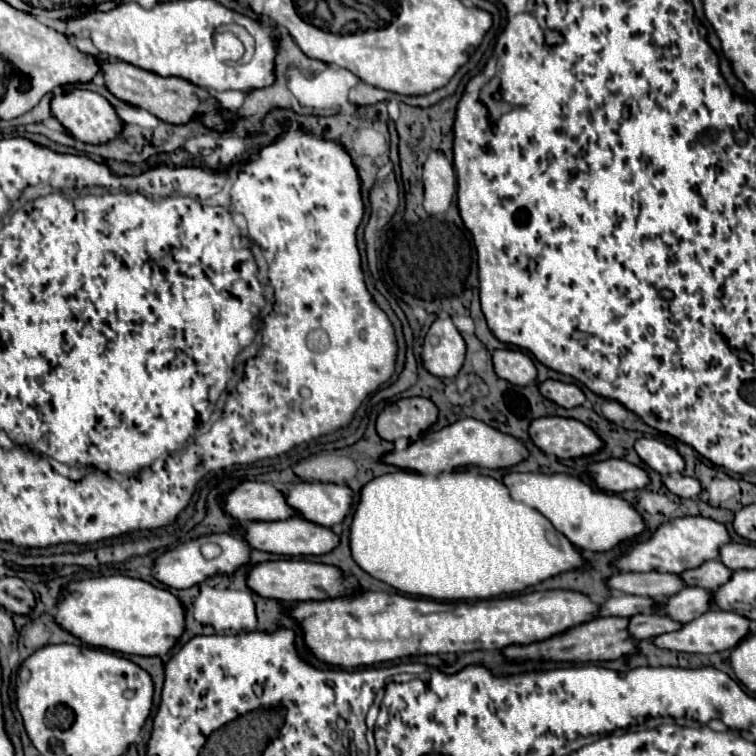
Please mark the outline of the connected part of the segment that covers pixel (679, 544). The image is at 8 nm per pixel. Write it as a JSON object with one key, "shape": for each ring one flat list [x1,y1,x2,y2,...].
{"shape":[[705,516,675,518,659,526,659,530,645,542,637,542,627,554,617,560,617,568,623,572,675,572,681,574,691,568,699,568,707,560,717,560,721,544,733,542,723,522]]}

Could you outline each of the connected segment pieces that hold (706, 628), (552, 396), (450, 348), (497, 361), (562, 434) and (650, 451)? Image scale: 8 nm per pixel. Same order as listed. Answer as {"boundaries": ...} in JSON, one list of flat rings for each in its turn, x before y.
{"boundaries":[[[709,610,709,612,701,614,697,620,687,622,681,630,653,638,653,642,665,650,687,652,687,654,713,654,713,652,733,650,749,634,749,624,751,624,751,620,745,620,745,616,737,616,737,612]],[[547,380,541,386,541,394,563,408,575,408,585,402,585,394,575,384,563,384,557,380]],[[449,316,437,318,431,324,423,344,425,368,435,376,453,378,465,362,465,352,465,340,461,338,453,320]],[[511,348,495,350,493,366,495,366,495,372,499,378,503,378,515,386,527,386,527,384,535,382,535,378,537,378,533,360,529,358,529,354,525,354,521,350,511,350]],[[537,418,529,426,529,434,545,454,563,460,591,456,603,448,603,440,589,426,571,418]],[[639,438,635,442,635,452,649,468,657,470,661,476,685,470,685,460,681,458,681,454,655,438]]]}

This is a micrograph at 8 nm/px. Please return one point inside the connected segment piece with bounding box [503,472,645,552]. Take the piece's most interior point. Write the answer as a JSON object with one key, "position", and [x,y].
{"position":[597,521]}

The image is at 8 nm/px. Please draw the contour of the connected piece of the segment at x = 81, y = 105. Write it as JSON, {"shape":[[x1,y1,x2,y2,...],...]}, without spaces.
{"shape":[[71,90,63,94,55,94,51,100,51,114,63,124,63,128,77,140,87,144,101,144,115,138,121,132,121,120,117,118,113,106,99,94,91,90]]}

